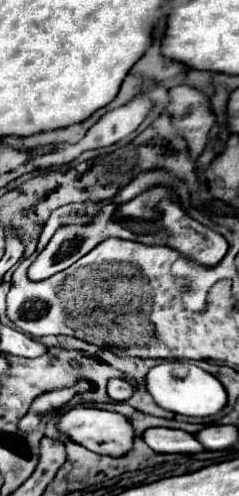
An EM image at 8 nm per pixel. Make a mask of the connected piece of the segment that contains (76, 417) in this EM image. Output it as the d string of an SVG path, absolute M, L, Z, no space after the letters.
M76 406L76 408L70 408L68 412L64 412L56 424L56 430L62 432L72 442L76 442L92 452L108 454L108 456L124 456L132 448L132 438L134 438L132 426L128 424L128 420L124 420L124 416L118 416L116 412L84 408L84 406Z

